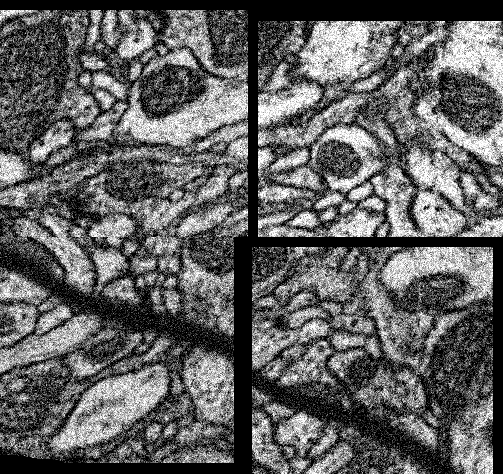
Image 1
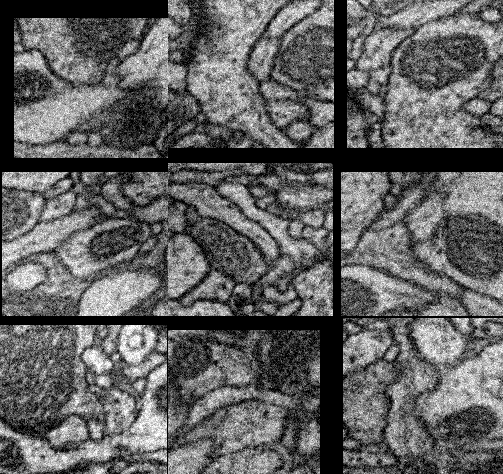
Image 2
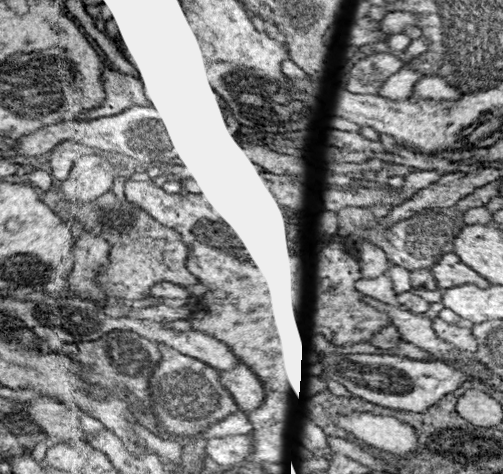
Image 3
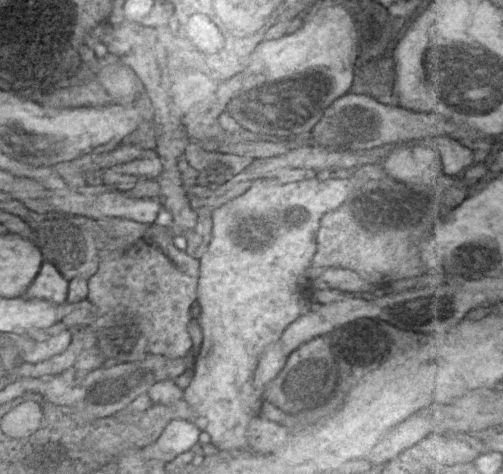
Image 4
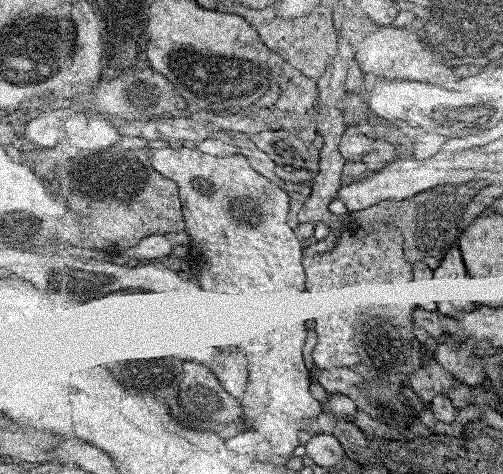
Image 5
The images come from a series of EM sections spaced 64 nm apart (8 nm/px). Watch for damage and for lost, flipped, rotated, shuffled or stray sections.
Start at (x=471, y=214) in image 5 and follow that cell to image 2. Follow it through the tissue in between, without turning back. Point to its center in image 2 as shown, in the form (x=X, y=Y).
(x=175, y=219)

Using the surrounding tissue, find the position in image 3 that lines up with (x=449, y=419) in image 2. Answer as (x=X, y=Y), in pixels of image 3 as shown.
(x=51, y=268)

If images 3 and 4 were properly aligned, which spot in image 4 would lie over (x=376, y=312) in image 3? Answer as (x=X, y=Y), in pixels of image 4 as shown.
(x=114, y=321)

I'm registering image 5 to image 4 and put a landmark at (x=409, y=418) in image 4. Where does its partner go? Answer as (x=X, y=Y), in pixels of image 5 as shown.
(x=96, y=446)

